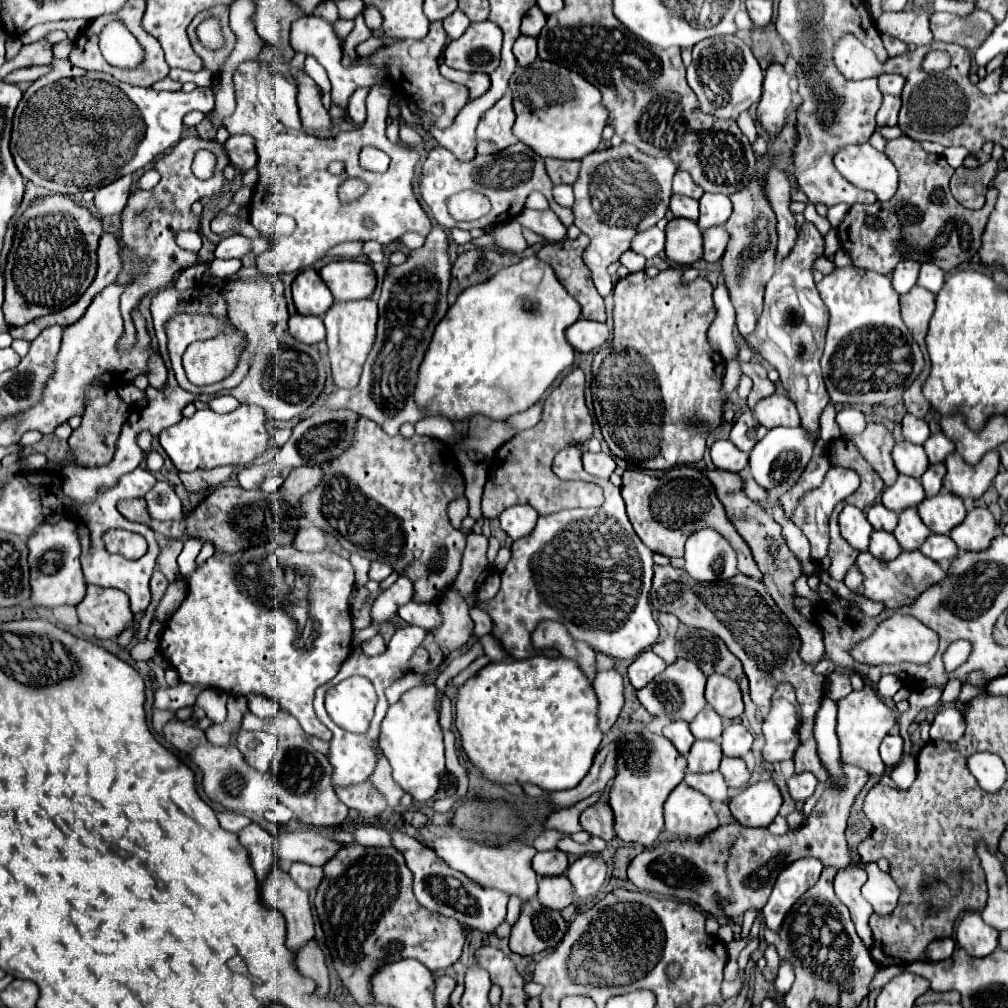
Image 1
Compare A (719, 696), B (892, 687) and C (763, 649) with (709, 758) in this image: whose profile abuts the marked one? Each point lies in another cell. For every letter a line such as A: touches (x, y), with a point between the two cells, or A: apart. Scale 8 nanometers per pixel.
A: apart
B: apart
C: apart

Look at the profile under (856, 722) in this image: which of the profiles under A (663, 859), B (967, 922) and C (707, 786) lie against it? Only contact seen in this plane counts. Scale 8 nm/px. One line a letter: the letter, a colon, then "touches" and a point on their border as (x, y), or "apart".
A: touches (858, 766)
B: apart
C: apart

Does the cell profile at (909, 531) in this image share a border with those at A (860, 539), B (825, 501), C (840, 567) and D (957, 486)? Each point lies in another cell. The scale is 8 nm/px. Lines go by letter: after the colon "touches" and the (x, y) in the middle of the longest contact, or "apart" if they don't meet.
A: apart
B: apart
C: apart
D: apart

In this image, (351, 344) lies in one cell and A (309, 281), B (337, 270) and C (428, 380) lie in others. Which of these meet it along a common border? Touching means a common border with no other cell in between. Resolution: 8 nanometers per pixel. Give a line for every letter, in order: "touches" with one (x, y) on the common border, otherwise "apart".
A: touches (329, 308)
B: touches (352, 300)
C: apart

